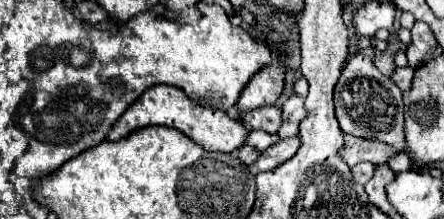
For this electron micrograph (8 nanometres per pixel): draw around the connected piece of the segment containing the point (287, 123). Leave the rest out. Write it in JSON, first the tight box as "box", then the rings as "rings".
{"box":[278,94,308,138],"rings":[[[292,94],[284,104],[282,104],[282,116],[284,122],[278,130],[280,138],[292,138],[298,134],[298,126],[304,120],[304,116],[308,116],[306,108],[304,108],[304,98],[300,94]]]}

